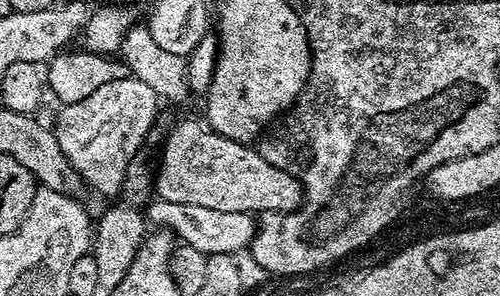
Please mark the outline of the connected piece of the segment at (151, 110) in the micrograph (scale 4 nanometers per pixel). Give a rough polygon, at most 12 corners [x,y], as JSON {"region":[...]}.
{"region":[[136,77],[61,106],[60,150],[87,186],[121,194],[160,98]]}

